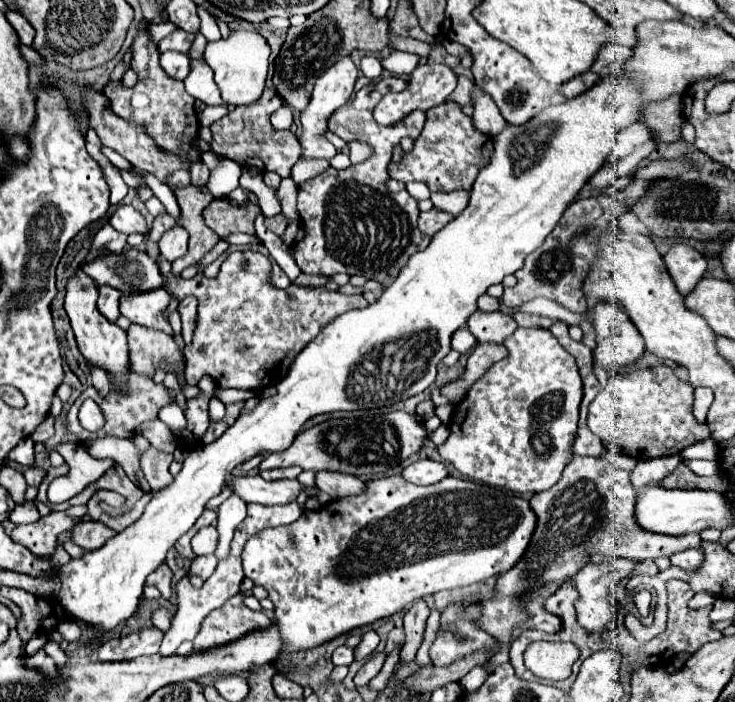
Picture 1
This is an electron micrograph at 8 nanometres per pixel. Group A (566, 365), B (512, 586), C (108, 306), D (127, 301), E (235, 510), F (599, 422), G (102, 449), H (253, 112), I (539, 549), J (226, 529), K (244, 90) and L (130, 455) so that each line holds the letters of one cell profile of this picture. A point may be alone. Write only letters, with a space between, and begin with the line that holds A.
A
B I
C
D
E J
F
G L
H
K

